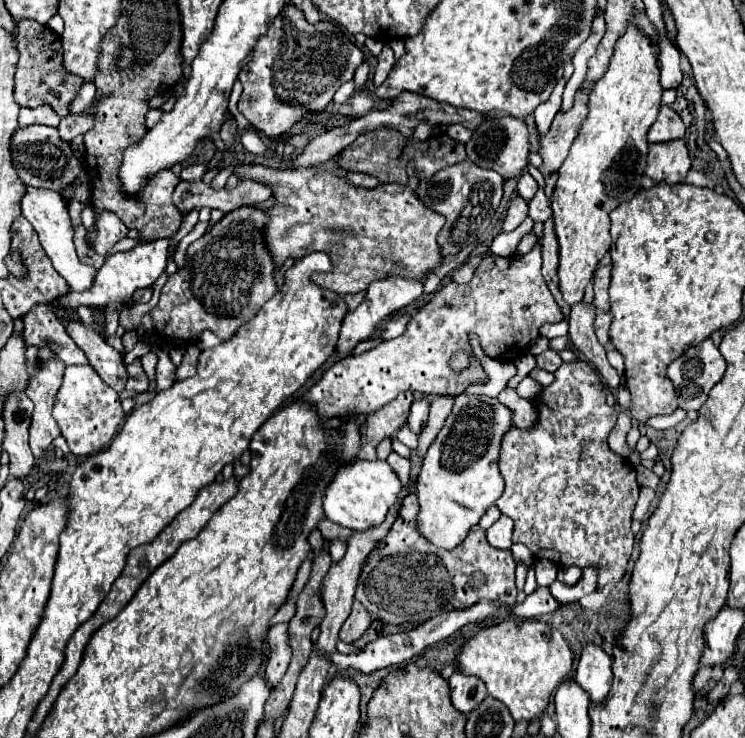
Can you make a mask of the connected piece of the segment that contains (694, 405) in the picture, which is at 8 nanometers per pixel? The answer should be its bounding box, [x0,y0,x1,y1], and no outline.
[668,338,726,412]

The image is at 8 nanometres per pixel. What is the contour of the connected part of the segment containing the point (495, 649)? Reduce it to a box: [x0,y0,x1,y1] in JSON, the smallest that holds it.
[456,620,574,720]

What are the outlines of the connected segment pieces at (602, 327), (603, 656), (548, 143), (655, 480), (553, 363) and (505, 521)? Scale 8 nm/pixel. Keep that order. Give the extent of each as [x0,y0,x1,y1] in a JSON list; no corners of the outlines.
[[594,310,612,346],[574,646,612,704],[540,92,588,176],[635,465,660,489],[536,350,562,372],[486,516,514,550]]

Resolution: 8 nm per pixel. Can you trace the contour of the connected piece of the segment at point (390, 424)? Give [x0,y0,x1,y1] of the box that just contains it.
[360,392,414,460]

